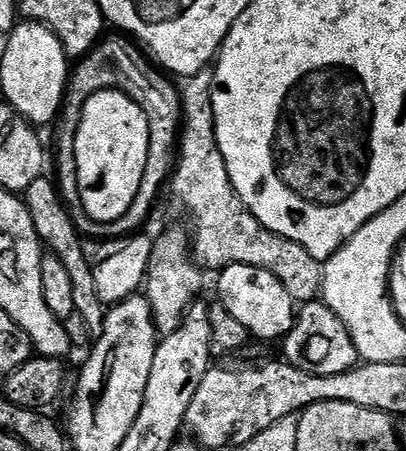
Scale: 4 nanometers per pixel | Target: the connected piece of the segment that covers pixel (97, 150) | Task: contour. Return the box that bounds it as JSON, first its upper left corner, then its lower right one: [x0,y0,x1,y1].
[76,91,150,223]

